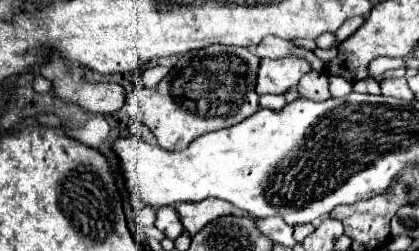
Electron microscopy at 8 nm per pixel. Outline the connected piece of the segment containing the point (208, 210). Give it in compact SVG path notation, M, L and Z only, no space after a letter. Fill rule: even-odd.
M216 198L180 204L176 212L180 214L180 222L184 230L190 234L196 234L196 230L202 230L212 218L220 218L220 214L242 214L230 202L216 200Z

